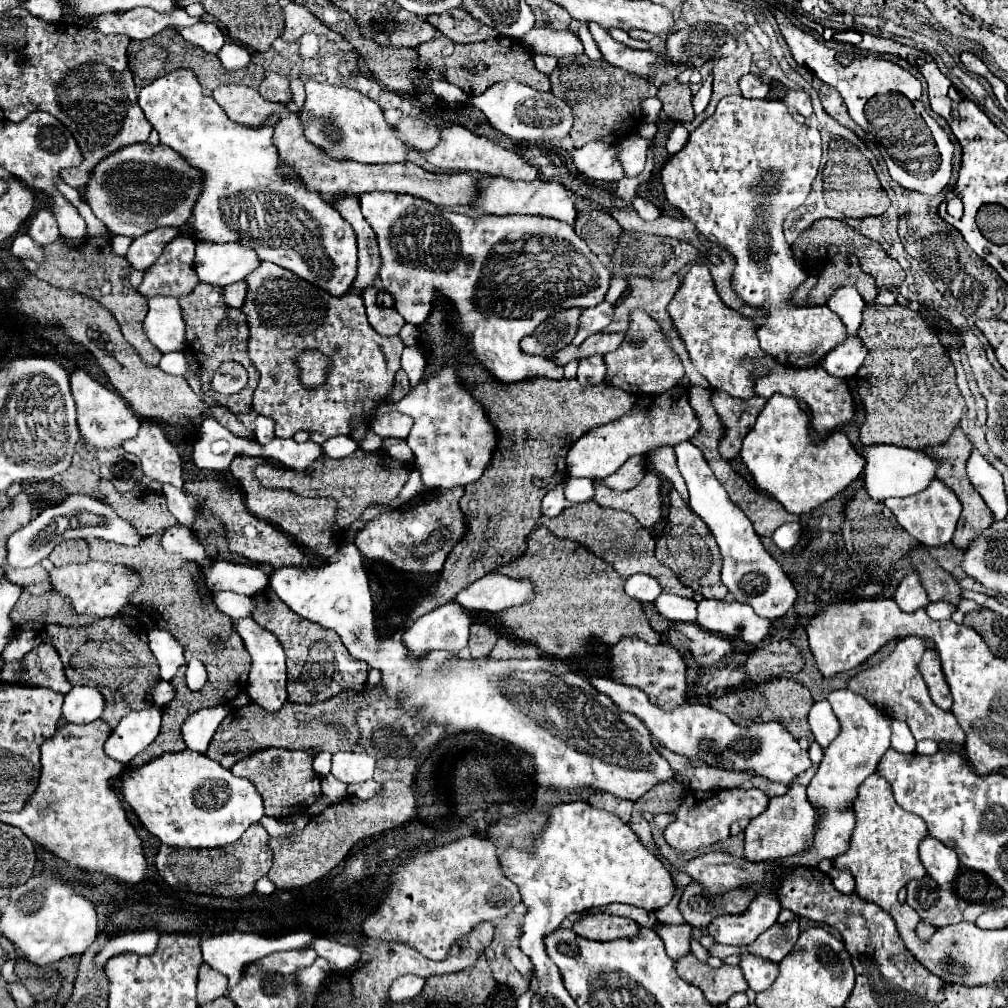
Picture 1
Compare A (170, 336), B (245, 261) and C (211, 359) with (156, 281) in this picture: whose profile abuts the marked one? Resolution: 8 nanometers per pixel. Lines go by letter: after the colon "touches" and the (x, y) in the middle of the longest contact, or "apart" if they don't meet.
A: touches (164, 296)
B: touches (193, 263)
C: touches (189, 293)

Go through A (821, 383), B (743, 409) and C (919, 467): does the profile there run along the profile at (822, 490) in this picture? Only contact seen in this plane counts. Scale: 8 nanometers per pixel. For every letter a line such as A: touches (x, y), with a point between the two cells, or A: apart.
A: touches (786, 395)
B: touches (752, 427)
C: touches (864, 460)

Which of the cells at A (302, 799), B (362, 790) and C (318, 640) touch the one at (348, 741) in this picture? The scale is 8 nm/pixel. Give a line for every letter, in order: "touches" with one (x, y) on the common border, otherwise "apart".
A: touches (274, 747)
B: apart
C: touches (326, 699)

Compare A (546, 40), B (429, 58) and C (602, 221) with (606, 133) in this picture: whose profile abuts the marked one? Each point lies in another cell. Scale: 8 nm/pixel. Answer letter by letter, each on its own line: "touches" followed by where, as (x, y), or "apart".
A: touches (570, 56)
B: touches (550, 83)
C: apart

